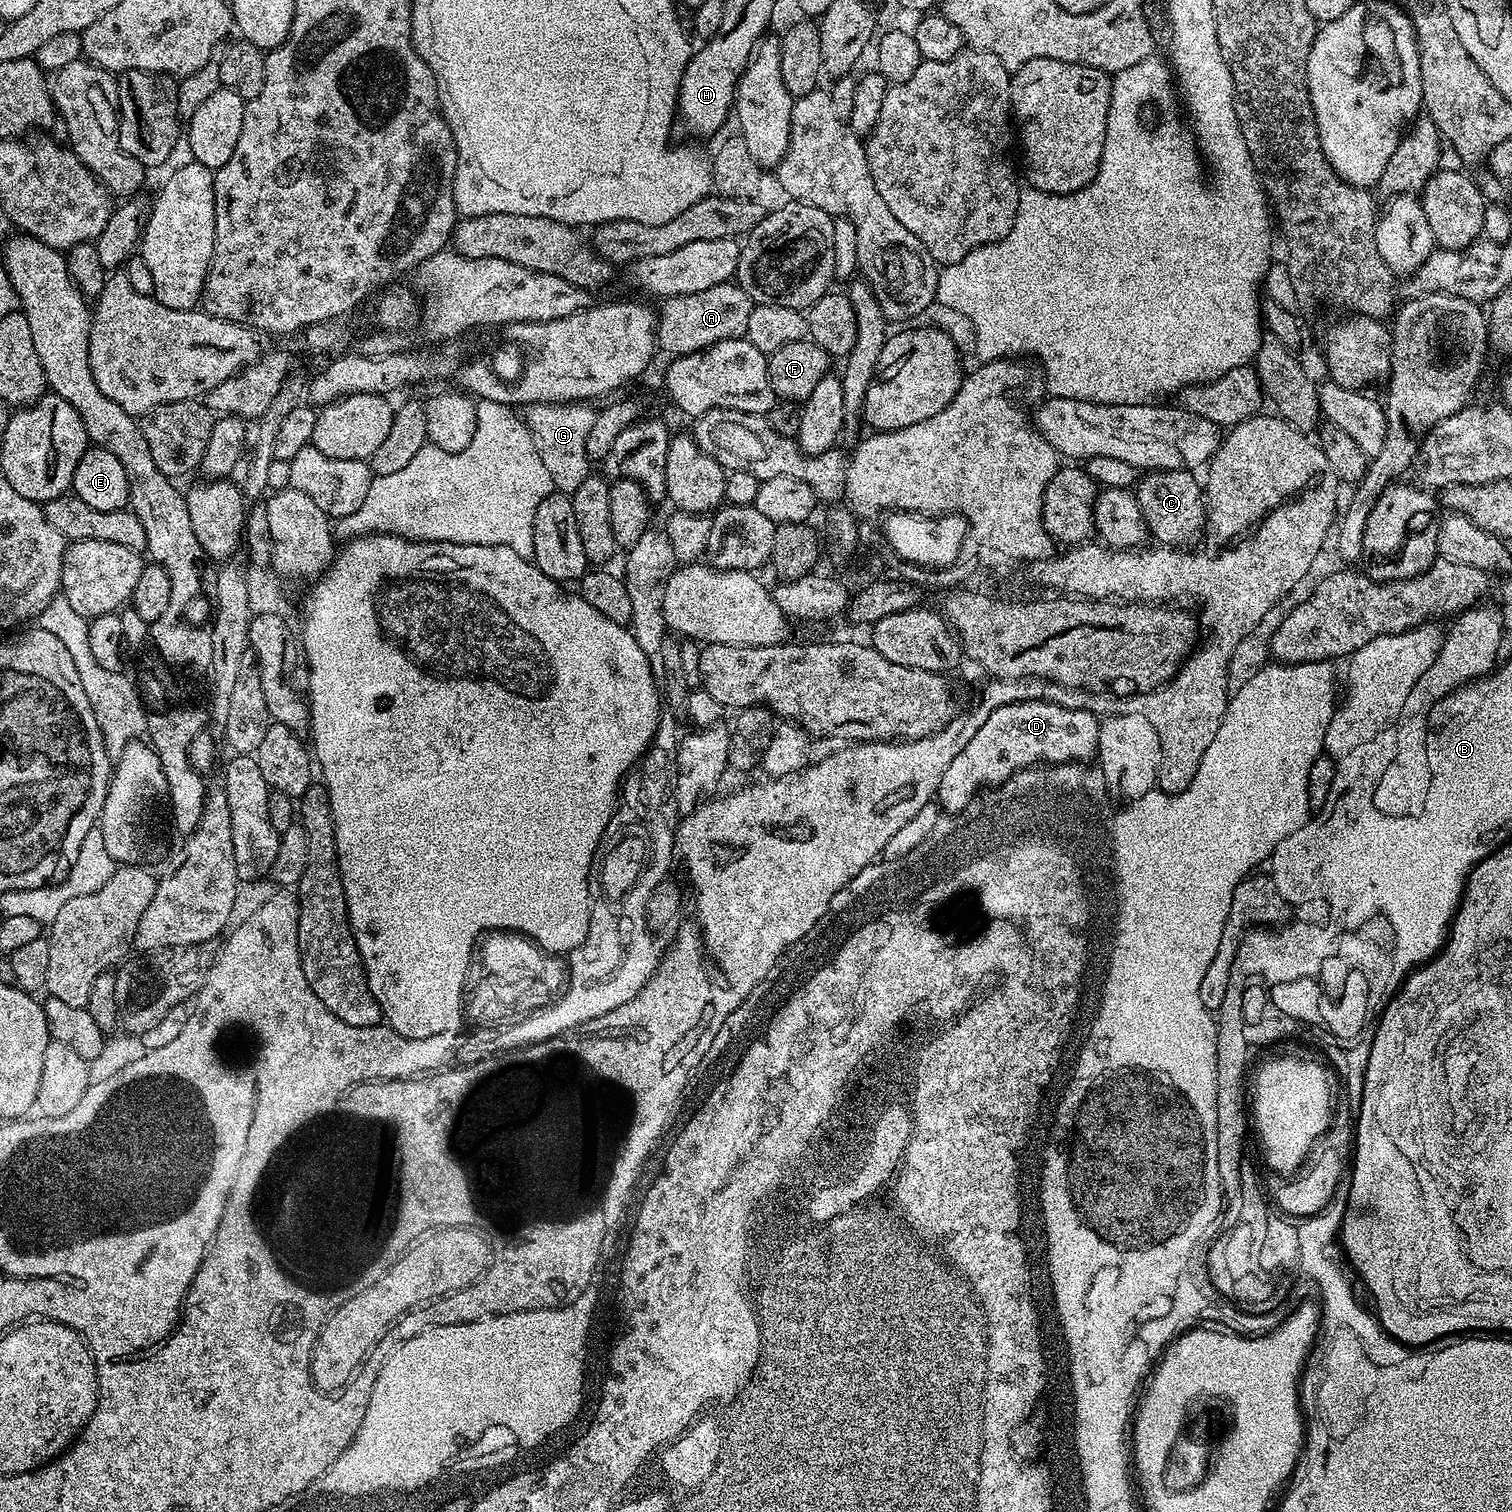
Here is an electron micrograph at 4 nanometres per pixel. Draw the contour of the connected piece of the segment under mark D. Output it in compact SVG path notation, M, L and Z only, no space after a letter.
M1022 699L1014 704L1006 704L998 707L983 723L978 734L967 743L962 750L959 759L966 762L972 760L972 768L963 764L959 759L950 762L942 774L942 782L938 793L938 804L945 813L955 814L964 811L981 790L991 789L996 786L996 764L1023 764L1024 760L1032 760L1032 756L1052 756L1052 765L1066 762L1068 756L1080 757L1084 752L1084 758L1093 748L1068 748L1068 744L1088 744L1088 740L1080 740L1080 736L1092 736L1092 744L1099 742L1100 724L1092 724L1093 713L1084 708L1067 708L1057 702L1044 699Z

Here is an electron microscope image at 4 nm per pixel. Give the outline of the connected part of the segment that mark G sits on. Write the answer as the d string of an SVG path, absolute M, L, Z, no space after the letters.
M545 402L531 405L530 427L536 449L540 452L542 466L550 470L555 491L571 494L586 482L590 474L590 459L587 454L587 435L590 434L594 412L584 402Z

